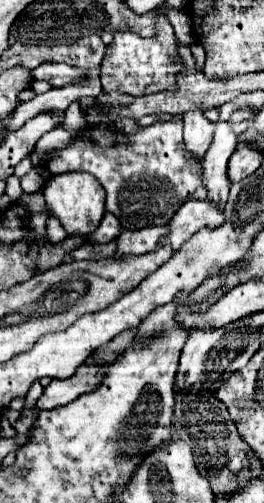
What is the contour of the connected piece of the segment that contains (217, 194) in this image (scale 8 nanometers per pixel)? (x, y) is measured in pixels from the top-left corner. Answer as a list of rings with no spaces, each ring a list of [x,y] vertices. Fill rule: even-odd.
[[[217,121],[213,141],[203,157],[203,177],[209,189],[207,197],[213,201],[219,201],[221,207],[227,201],[229,185],[231,185],[227,177],[227,161],[237,149],[237,143],[239,143],[239,137],[231,129],[229,121]]]

